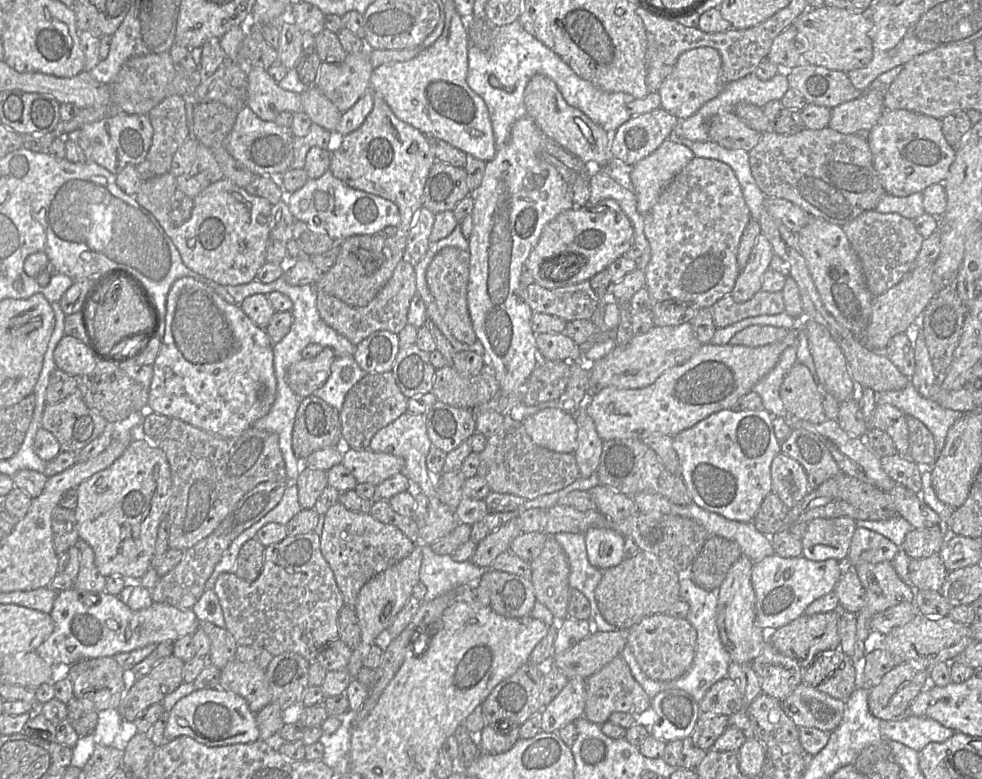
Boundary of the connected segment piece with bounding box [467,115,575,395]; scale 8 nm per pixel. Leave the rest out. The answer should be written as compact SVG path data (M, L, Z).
M529 116L517 120L508 141L499 147L495 157L486 162L483 179L479 187L471 193L474 207L471 212L473 229L468 238L470 253L467 305L473 329L478 341L485 349L484 364L491 366L500 385L499 394L515 395L540 360L536 345L536 335L531 322L534 312L521 298L521 275L530 252L536 246L541 233L551 220L561 212L575 207L568 184L556 168L541 159L548 140Z

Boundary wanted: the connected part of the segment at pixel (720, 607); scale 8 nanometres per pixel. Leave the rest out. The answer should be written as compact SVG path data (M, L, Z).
M741 555L730 567L725 579L717 589L716 623L720 638L730 655L731 662L739 664L752 663L761 653L768 634L755 621L756 594L751 581L753 564L754 562L750 558Z

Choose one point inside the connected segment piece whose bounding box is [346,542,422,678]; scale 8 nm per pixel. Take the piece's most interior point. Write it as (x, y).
(379, 601)

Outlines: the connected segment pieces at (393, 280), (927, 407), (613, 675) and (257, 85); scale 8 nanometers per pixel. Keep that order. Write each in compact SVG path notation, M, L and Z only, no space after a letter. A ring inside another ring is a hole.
M402 260L396 266L387 284L366 306L353 307L323 292L318 293L316 303L321 319L356 346L374 332L389 331L398 334L403 330L408 323L410 302L416 293L414 265Z
M912 383L904 389L875 392L877 404L891 404L907 416L912 416L930 430L936 446L936 459L940 455L950 427L963 413L943 408L931 398L921 396Z
M617 656L599 671L586 678L584 717L602 725L613 712L640 715L651 706L651 699L633 677L622 656Z
M263 68L247 69L246 106L268 122L281 112L302 112L301 94L282 89Z

